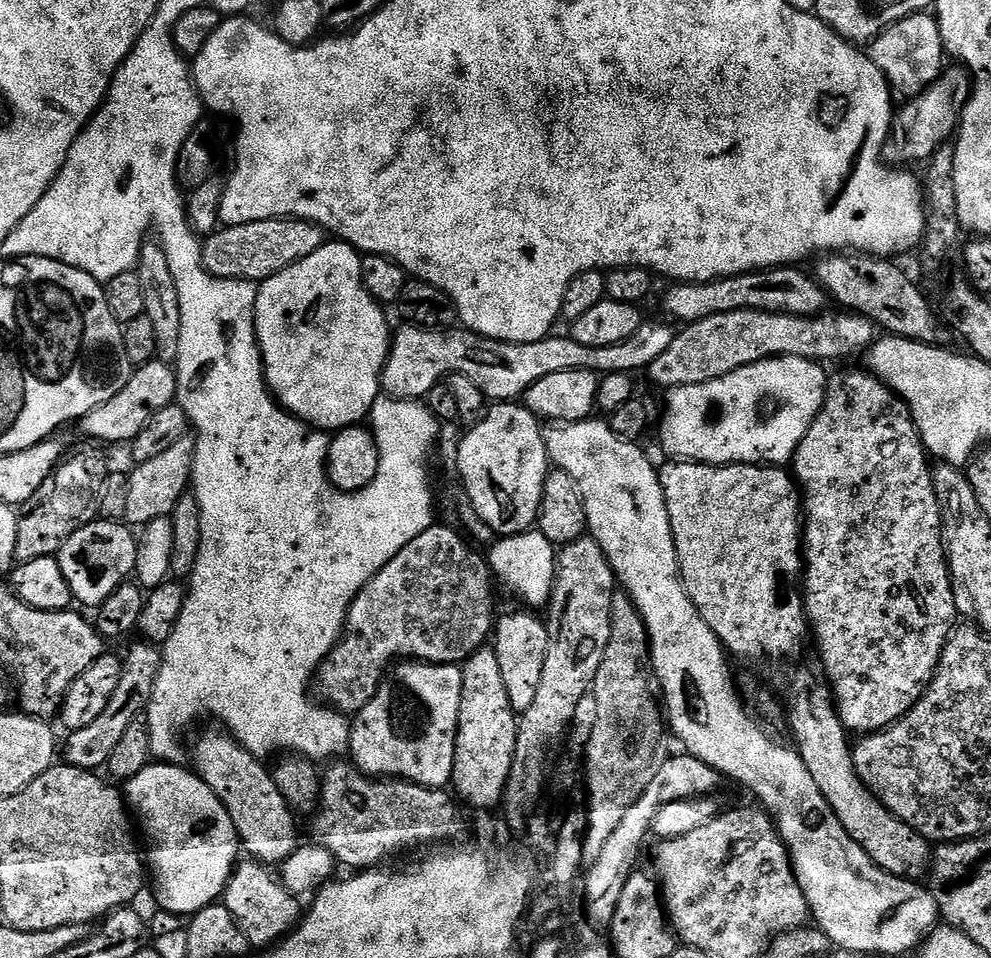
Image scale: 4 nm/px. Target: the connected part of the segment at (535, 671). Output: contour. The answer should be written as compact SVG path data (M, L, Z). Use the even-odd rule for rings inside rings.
M523 610L524 612L512 612L509 616L502 615L494 625L494 647L498 654L498 663L502 670L502 679L506 682L506 694L510 694L510 706L518 714L530 710L534 698L538 698L538 686L542 686L542 666L546 666L546 654L550 646L548 637L548 625L543 619L540 620L535 611Z

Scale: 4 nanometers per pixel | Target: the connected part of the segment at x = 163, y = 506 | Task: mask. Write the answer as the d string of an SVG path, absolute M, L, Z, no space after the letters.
M186 435L171 450L165 450L163 454L158 454L158 458L150 458L150 462L142 462L131 469L133 472L128 476L130 495L124 515L124 520L129 525L143 526L152 520L171 517L178 502L189 491L195 453L195 439L191 435Z

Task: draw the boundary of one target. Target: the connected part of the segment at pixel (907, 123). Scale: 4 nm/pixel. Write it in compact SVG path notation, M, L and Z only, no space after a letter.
M952 67L941 72L940 77L921 96L909 99L905 103L908 105L901 112L899 109L895 113L892 119L892 135L886 148L887 155L892 155L893 161L891 160L891 163L893 165L923 165L957 131L960 123L960 113L970 95L970 76L963 67Z

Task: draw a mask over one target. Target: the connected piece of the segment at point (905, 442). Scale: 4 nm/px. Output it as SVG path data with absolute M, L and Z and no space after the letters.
M867 370L861 372L840 372L827 381L824 390L824 404L810 426L806 438L798 446L794 457L795 479L802 489L802 595L808 614L811 635L816 636L820 647L820 660L824 663L826 677L836 702L840 721L852 734L880 732L902 718L919 702L928 683L934 678L936 667L942 658L942 650L949 636L957 627L958 613L954 602L952 579L948 569L948 554L944 542L944 518L940 511L938 494L932 481L933 465L926 451L916 424L903 400L888 389L885 384Z

